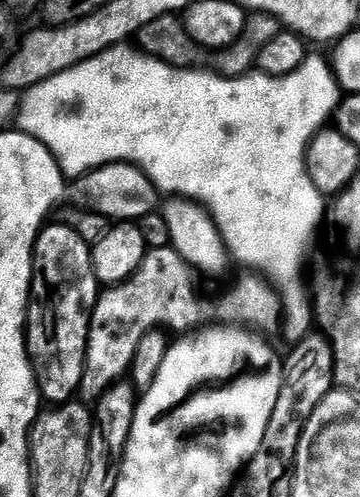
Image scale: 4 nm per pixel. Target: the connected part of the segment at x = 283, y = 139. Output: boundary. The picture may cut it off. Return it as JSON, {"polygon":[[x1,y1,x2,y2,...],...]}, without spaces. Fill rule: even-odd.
{"polygon":[[131,44,114,46,104,54,93,56,57,76,49,76,49,80,45,80,41,84,30,86,22,95,19,104,18,129,22,133,33,136,41,144,45,144,48,155,55,160,58,169,68,179,80,178,100,166,107,166,111,163,132,163,146,173,152,184,155,185,155,189,164,195,178,196,180,199,191,199,192,202,199,203,215,222,228,255,234,261,236,258,237,261,244,262,247,265,244,267,258,272,270,285,272,282,279,289,279,294,283,297,283,334,288,338,288,343,294,344,306,338,313,330,313,304,309,299,305,278,303,282,301,266,307,244,310,242,315,229,318,228,319,221,325,218,324,195,319,193,319,189,313,184,313,180,309,180,307,175,307,143,332,121,335,111,339,109,341,87,335,78,332,63,328,59,326,62,325,59,315,58,315,56,307,57,301,64,301,68,297,68,297,72,289,72,289,76,277,76,276,78,258,72,245,74,241,78,224,78,222,74,204,70,198,70,198,68,181,70,178,66,160,62,159,59,140,52]]}

